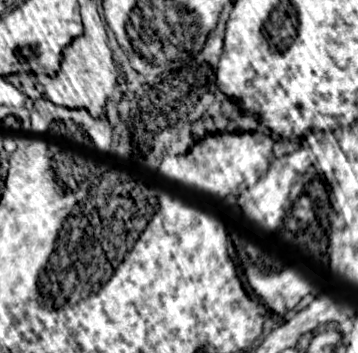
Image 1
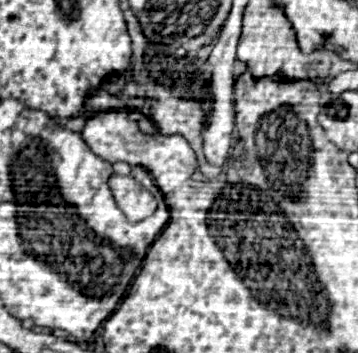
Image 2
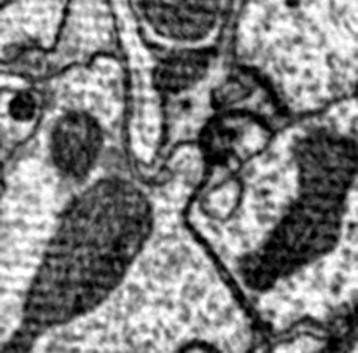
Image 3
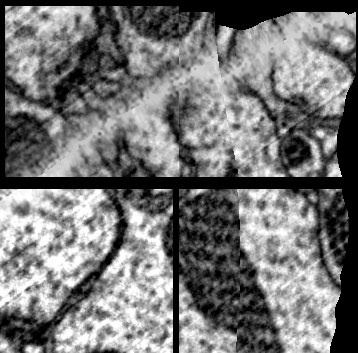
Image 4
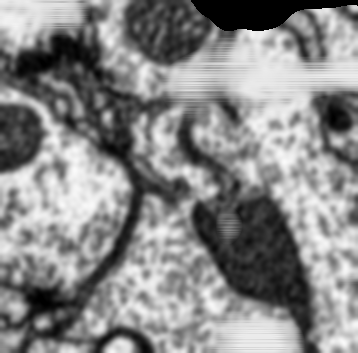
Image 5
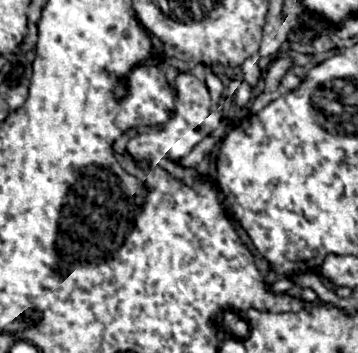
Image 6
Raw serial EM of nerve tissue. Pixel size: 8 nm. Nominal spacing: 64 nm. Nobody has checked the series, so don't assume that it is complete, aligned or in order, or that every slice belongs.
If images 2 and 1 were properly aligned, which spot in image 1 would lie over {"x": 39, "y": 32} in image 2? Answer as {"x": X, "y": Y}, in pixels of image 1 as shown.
{"x": 312, "y": 48}

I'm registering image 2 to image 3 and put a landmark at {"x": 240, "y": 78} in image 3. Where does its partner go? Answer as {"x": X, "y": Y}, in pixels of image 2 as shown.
{"x": 117, "y": 78}

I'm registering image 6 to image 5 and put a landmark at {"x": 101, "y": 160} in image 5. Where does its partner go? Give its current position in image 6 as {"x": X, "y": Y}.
{"x": 247, "y": 134}

